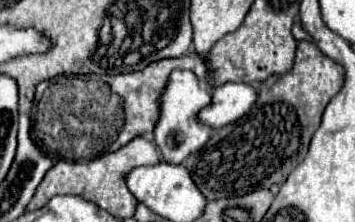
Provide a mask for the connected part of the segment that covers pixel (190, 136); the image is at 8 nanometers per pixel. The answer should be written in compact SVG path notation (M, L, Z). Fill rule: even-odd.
M172 71L166 91L160 99L160 119L154 127L156 145L162 151L162 157L168 163L182 163L190 153L198 151L210 137L210 127L196 121L196 115L202 107L210 103L210 93L200 85L200 79L192 71Z

